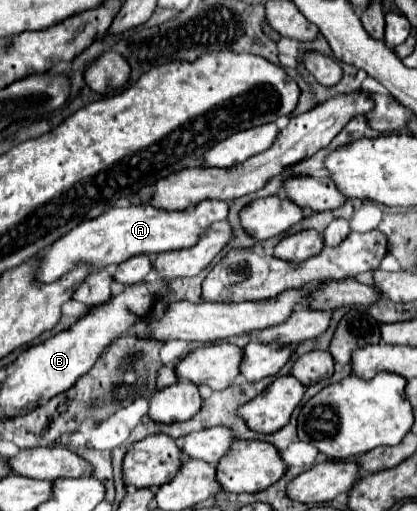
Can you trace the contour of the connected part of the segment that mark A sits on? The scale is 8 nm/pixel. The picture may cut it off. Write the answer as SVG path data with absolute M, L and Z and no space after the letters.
M206 199L198 203L194 209L186 211L158 211L158 207L150 205L130 205L130 207L112 207L102 213L98 219L90 219L74 227L74 231L66 233L58 239L48 251L40 255L38 279L44 283L52 283L62 277L66 271L74 267L78 261L90 263L94 269L106 265L118 265L138 253L154 255L164 251L188 249L198 243L198 239L208 231L208 227L216 221L224 221L228 217L228 203L218 199Z

